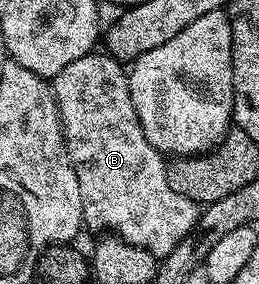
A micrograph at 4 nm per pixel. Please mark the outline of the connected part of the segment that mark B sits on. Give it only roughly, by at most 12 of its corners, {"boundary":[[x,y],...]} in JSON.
{"boundary":[[103,50],[53,77],[84,225],[162,258],[201,208],[169,186]]}

